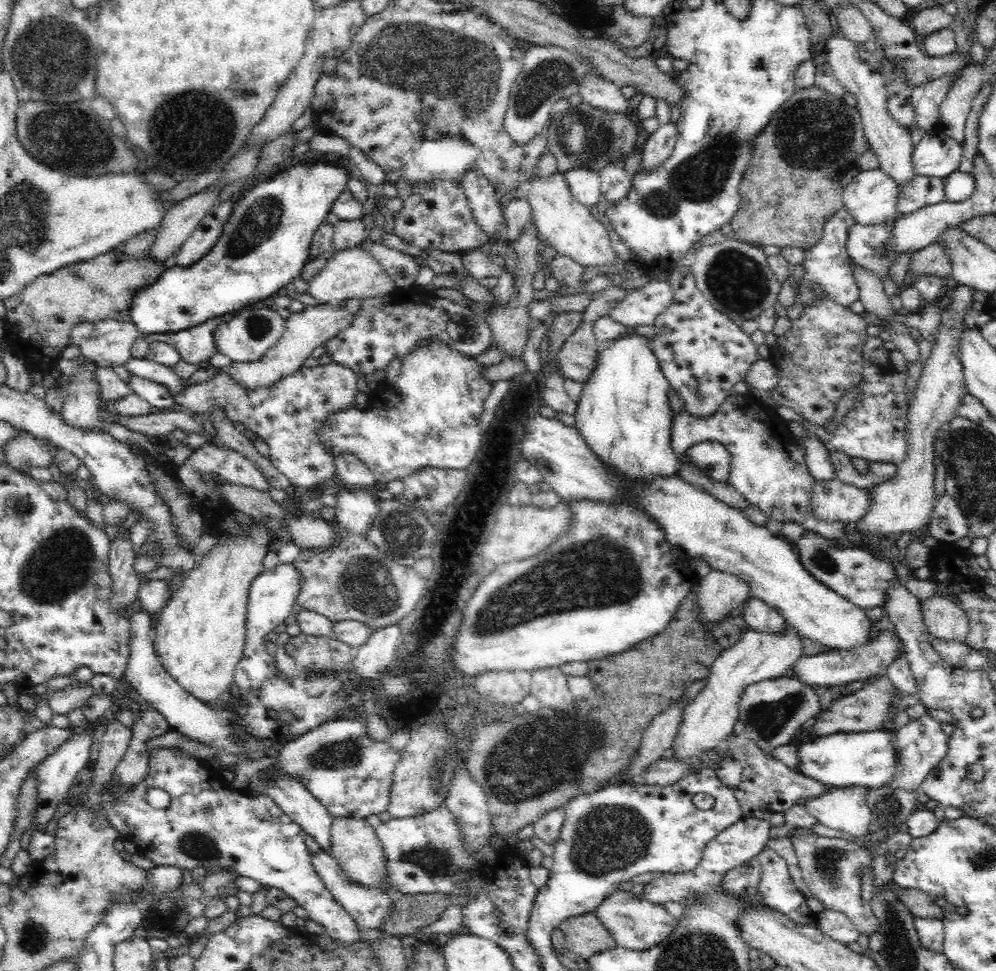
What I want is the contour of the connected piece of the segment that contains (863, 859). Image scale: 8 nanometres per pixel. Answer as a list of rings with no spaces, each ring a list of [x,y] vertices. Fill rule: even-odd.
[[[790,828],[790,842],[796,851],[798,857],[798,865],[804,877],[804,881],[807,883],[812,895],[822,901],[824,908],[832,909],[834,911],[842,912],[848,916],[848,918],[854,921],[856,929],[860,934],[864,936],[872,936],[878,932],[880,928],[880,921],[874,916],[869,904],[870,901],[866,901],[861,896],[861,880],[859,870],[862,866],[871,864],[873,855],[876,855],[878,848],[872,843],[871,847],[861,847],[855,842],[850,840],[842,840],[840,838],[827,838],[818,836],[812,828]]]

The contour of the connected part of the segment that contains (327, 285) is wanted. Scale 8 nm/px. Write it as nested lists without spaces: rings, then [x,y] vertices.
[[[359,246],[344,249],[334,254],[324,267],[315,274],[308,282],[306,294],[316,300],[316,304],[334,303],[338,300],[351,298],[367,299],[375,296],[382,296],[396,290],[396,286],[389,279],[383,268]]]

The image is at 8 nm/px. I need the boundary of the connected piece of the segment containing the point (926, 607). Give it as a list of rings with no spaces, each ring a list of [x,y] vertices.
[[[941,596],[922,601],[924,621],[929,634],[941,643],[965,643],[969,632],[964,610]]]

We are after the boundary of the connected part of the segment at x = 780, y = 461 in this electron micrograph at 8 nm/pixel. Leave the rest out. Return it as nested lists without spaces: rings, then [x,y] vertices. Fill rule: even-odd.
[[[733,391],[712,416],[696,417],[684,408],[676,413],[671,422],[670,448],[679,457],[700,442],[723,444],[731,456],[729,485],[746,497],[748,503],[758,506],[770,520],[783,524],[797,522],[805,529],[838,540],[843,545],[858,543],[859,539],[850,533],[848,523],[816,515],[812,496],[817,481],[792,438],[775,407],[762,402],[756,394],[742,396]]]

